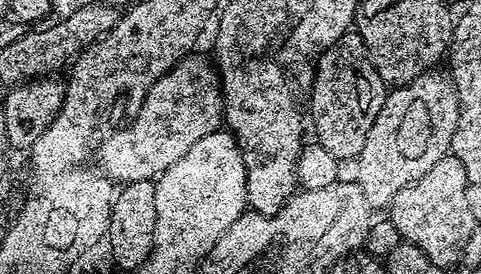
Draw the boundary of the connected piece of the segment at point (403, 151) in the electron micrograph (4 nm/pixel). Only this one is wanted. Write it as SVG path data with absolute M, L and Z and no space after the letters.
M425 75L409 85L393 88L384 98L384 106L378 119L374 119L374 127L370 127L355 166L354 181L360 186L365 205L373 210L387 210L402 187L414 183L426 175L434 163L449 156L458 123L459 104L451 80L447 76L436 76Z

